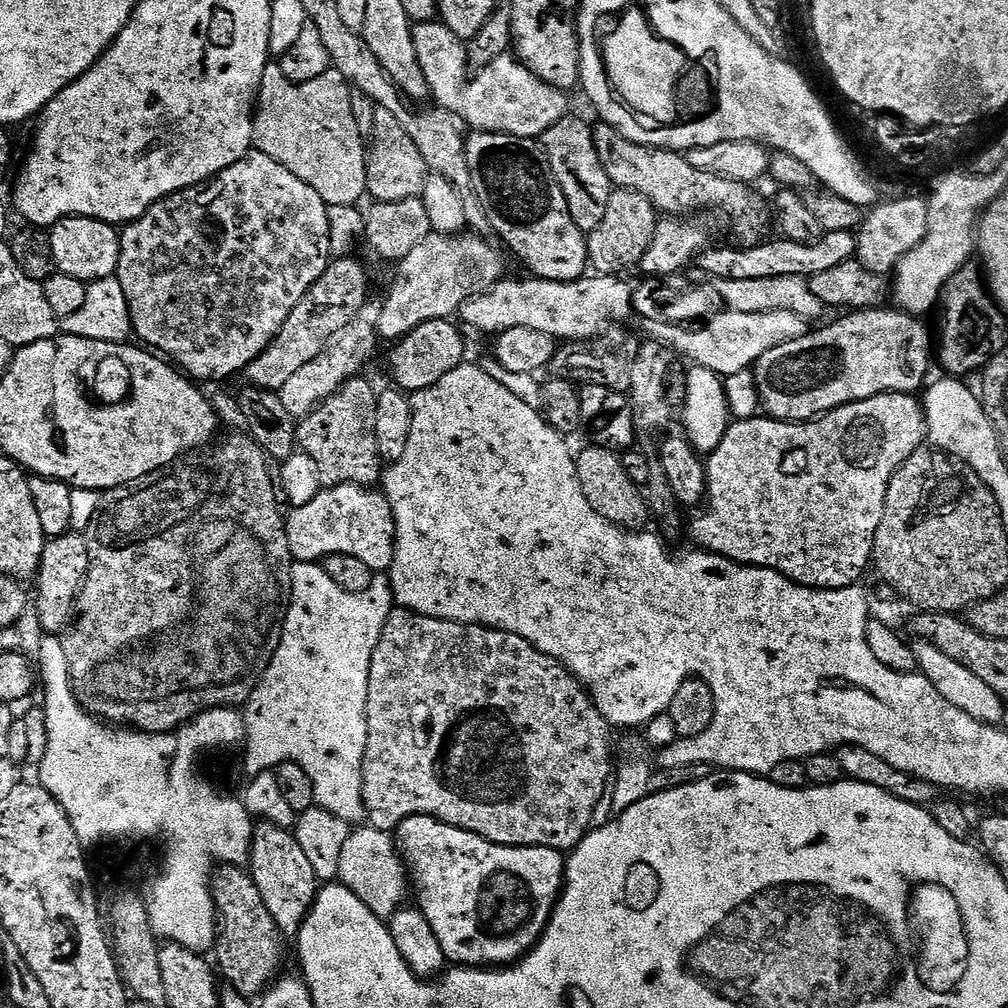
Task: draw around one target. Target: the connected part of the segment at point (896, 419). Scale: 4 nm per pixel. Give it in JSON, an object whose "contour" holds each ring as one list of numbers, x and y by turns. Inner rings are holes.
{"contour":[[883,392,874,398,856,400,832,412,807,422,789,422,774,420,764,414,757,414,748,420,733,419,729,423,722,442,710,453,706,460,708,474,708,509,692,524,692,540,697,549,712,552,715,556,724,556,735,564,748,564,752,568,769,568,782,574,787,580,801,584,803,588,851,588,859,585,860,575,870,568,872,547,878,530,878,522,882,522,886,490,890,486,890,478,896,470,903,466,906,458,921,451,926,440,924,423,924,406,915,395,907,392]]}

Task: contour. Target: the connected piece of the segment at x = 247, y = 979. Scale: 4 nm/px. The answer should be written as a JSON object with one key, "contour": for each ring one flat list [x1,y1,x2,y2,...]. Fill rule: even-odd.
{"contour":[[234,864,217,867,212,877,212,897,218,921,215,967,238,994,259,997,281,975,285,937,281,936,270,910,266,910,266,902,262,902,262,894,258,886,254,886,251,871]]}

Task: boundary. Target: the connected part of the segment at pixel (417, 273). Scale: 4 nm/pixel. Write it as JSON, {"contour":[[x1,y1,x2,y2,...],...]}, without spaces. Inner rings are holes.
{"contour":[[432,232,425,240,418,242,418,246,414,246,414,250,410,250,410,254,406,254,404,260,399,261,400,273,397,274,396,281,393,282,392,289,389,290,388,297,380,308,380,316,375,317,376,331,381,341,396,342,423,323,455,317,466,301,481,296,483,292,489,292,495,284,500,283,505,275,504,260,500,257,501,249,487,244,480,234,468,235]]}

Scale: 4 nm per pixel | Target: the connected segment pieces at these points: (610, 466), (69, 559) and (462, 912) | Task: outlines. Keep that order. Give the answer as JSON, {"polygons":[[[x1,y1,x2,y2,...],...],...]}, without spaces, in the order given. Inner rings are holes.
{"polygons":[[[587,447,575,457,578,482,582,486,582,494,586,494,586,502,590,502,590,506,599,516,626,532,647,529,650,504,645,499,641,485,630,482,630,477,624,469,623,459,609,448]],[[71,531,45,543,40,570,36,575,38,590,34,592,34,611,46,634,63,634,68,631,88,571,89,556,85,535]],[[432,816,406,818,396,829,394,839,408,869,415,903,434,929,445,961,469,968,511,966,536,947,564,890,565,853,553,848,514,848,511,844,495,844,478,834,443,824]]]}

